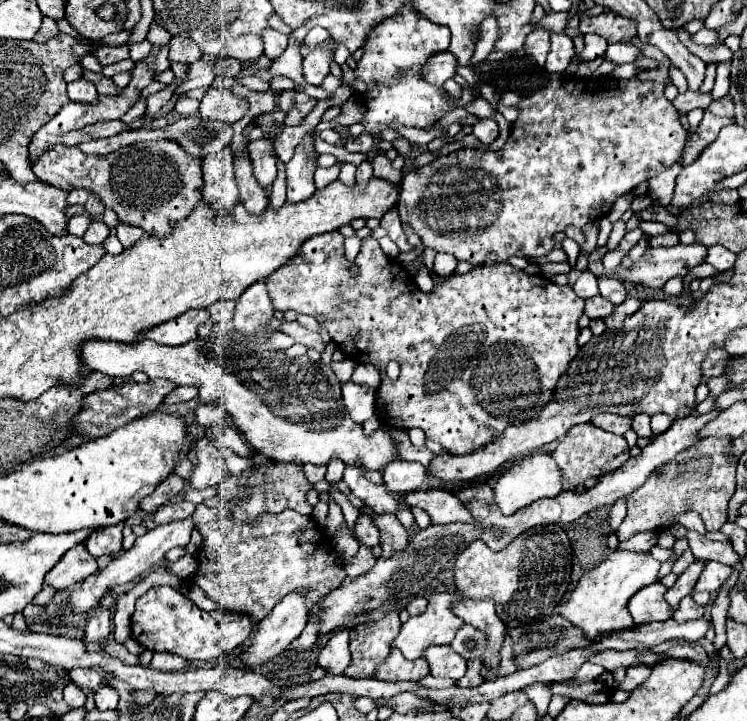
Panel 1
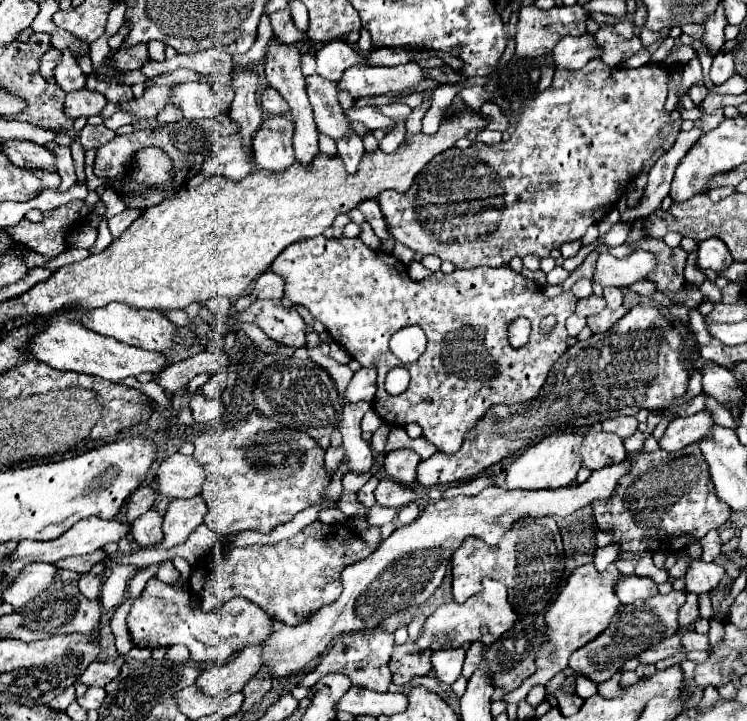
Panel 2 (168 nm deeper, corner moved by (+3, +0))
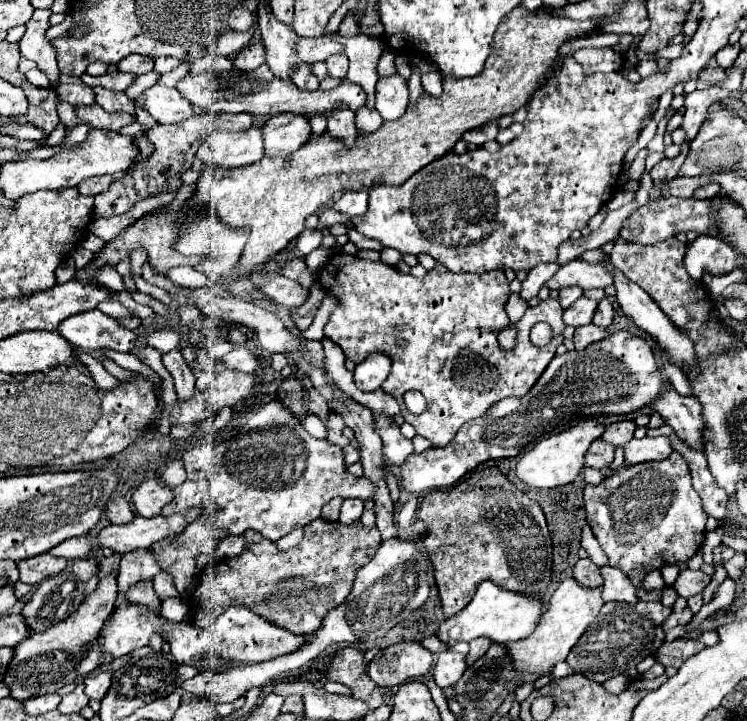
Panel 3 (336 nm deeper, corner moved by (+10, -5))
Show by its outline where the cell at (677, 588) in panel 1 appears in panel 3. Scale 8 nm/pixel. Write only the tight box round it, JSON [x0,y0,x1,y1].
[567,602,671,682]

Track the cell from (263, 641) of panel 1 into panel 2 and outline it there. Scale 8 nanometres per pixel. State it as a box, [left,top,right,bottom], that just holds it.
[196,645,260,699]

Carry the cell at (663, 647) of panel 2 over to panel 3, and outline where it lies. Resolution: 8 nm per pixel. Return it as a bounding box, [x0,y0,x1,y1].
[655,638,705,668]

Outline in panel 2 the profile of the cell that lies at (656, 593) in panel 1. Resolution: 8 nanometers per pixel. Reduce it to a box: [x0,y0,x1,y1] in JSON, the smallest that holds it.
[614,575,658,603]

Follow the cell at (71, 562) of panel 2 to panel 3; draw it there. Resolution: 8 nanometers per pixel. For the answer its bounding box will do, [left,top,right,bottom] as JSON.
[19,554,69,584]

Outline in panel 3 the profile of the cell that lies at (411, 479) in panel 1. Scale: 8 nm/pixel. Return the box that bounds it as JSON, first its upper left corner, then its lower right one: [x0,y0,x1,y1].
[373,416,413,470]

